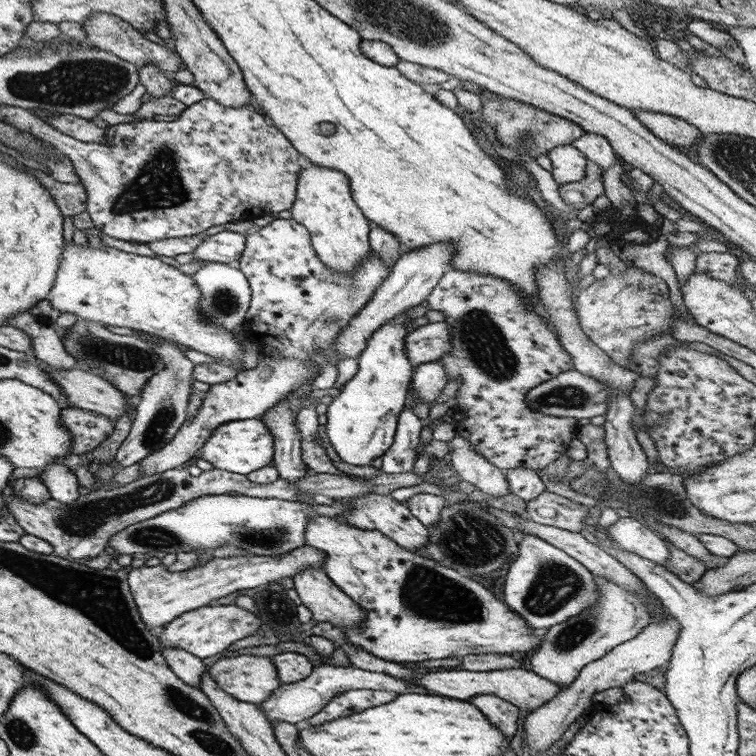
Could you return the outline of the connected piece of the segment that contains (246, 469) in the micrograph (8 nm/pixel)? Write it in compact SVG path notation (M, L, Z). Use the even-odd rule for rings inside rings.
M252 418L231 421L216 426L201 450L200 458L211 462L213 468L247 476L250 472L274 464L274 435L261 420Z

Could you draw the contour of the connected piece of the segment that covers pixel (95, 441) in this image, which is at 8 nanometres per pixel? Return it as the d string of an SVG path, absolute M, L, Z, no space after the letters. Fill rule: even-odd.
M77 407L63 409L61 420L74 439L70 454L84 454L94 450L115 430L115 420Z

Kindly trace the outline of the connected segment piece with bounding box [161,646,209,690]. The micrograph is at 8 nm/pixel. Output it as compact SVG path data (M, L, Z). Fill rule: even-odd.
M161 646L161 653L164 655L170 670L172 670L180 680L200 690L202 674L209 670L209 666L204 664L201 658L190 654L190 652L186 652L186 650L166 648L166 646Z

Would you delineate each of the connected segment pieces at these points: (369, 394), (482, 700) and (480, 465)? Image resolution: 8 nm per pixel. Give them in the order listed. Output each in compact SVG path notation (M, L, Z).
M404 310L402 314L398 314L398 316L394 316L390 322L386 322L386 324L382 324L382 328L378 328L378 330L374 330L372 332L372 337L367 341L366 349L358 356L357 362L359 365L357 374L349 381L346 382L343 388L340 391L340 394L329 405L328 412L327 412L327 419L326 422L326 433L328 435L330 444L334 447L334 450L338 453L340 460L344 462L348 462L348 464L352 464L352 466L372 466L372 461L376 460L376 458L380 458L389 448L392 446L395 432L397 429L398 418L399 415L405 410L407 399L409 398L409 388L411 386L411 381L413 380L412 375L414 374L414 367L410 365L410 362L405 354L405 345L403 341L405 340L406 333L410 333L412 331L412 327L407 326L407 322L412 320L406 315L408 310Z
M480 694L470 698L469 701L490 720L490 724L494 724L508 740L517 733L516 720L520 716L520 708L510 704L508 700L504 700L494 694Z
M456 434L450 440L453 451L449 456L455 472L462 481L471 483L476 493L502 498L509 494L508 480L504 470L488 462L484 456L474 452L474 446L464 436Z

